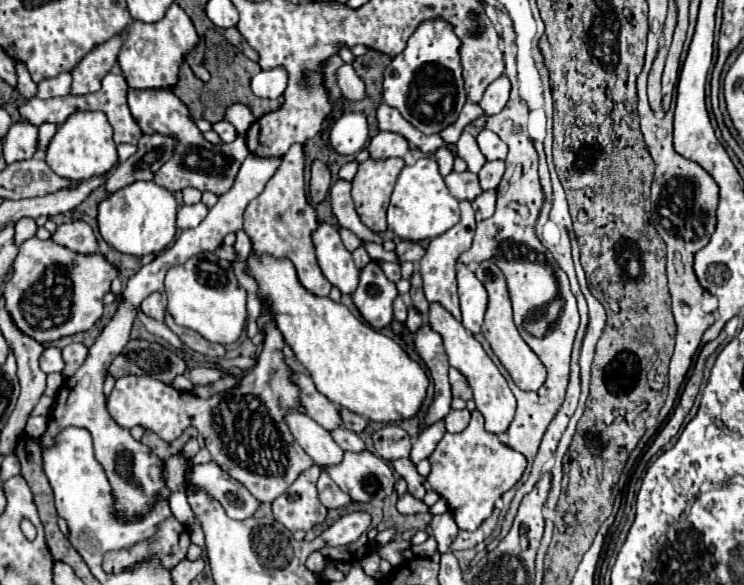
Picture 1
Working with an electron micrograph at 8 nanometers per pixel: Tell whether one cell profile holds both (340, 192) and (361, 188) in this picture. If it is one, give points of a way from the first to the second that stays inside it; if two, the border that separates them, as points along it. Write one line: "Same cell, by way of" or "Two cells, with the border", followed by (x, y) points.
Two cells, with the border (351, 181), (351, 195), (354, 201), (356, 212), (358, 213), (360, 220), (362, 220), (362, 222), (368, 228), (370, 228), (370, 230), (384, 234)

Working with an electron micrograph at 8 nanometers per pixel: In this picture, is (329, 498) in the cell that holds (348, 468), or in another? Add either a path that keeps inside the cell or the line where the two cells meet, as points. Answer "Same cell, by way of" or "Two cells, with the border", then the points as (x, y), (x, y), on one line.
Two cells, with the border (325, 470), (328, 476), (345, 493), (349, 494), (351, 501)

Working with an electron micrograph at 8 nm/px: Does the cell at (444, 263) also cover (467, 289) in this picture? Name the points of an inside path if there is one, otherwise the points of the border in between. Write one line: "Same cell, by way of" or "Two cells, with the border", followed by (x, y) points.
Two cells, with the border (459, 261), (457, 261), (455, 269), (457, 274), (457, 293), (459, 296), (459, 303), (462, 315), (461, 321)

